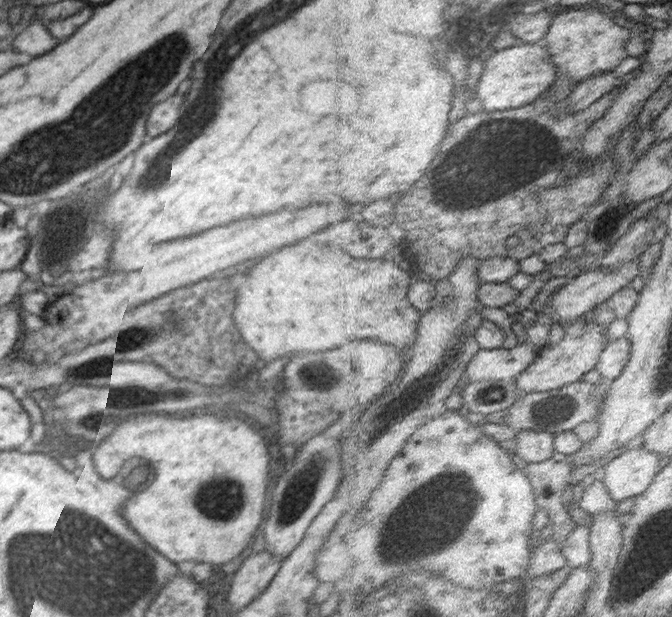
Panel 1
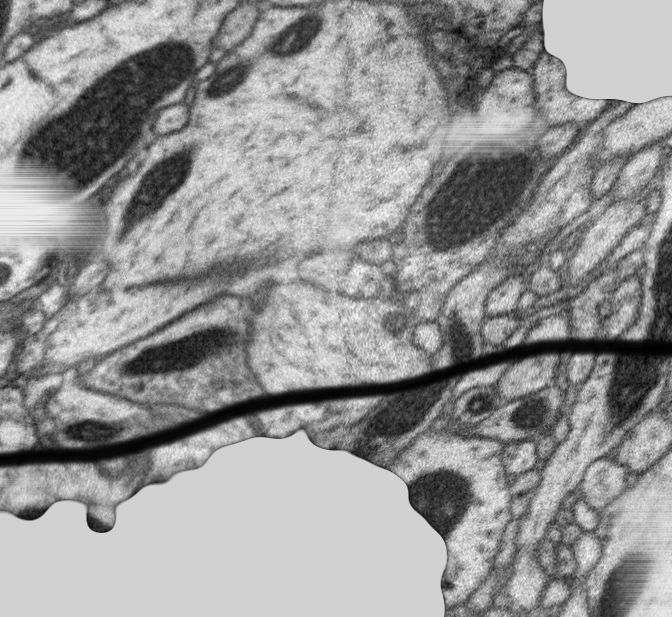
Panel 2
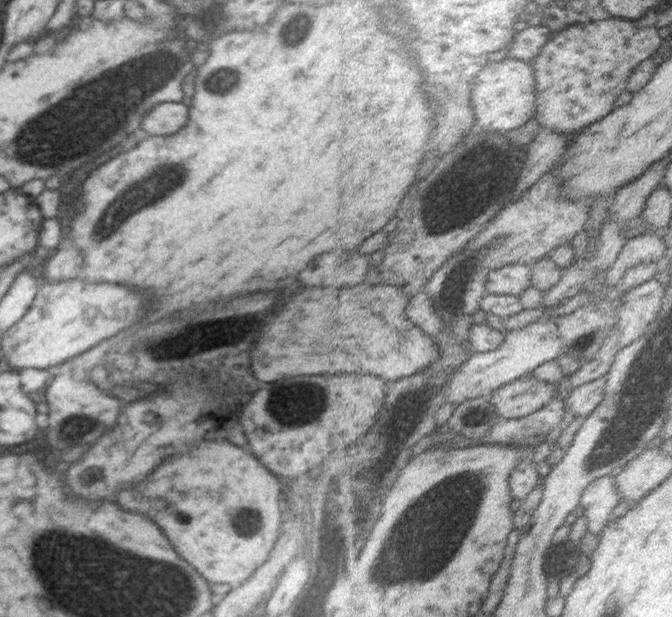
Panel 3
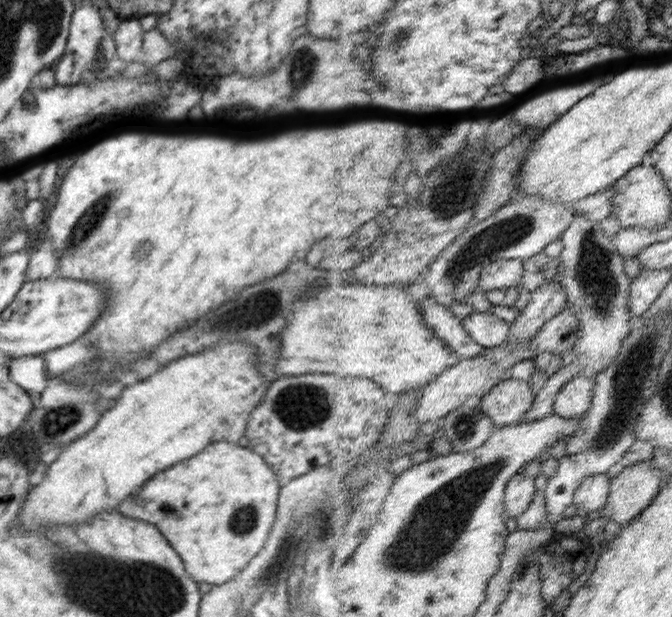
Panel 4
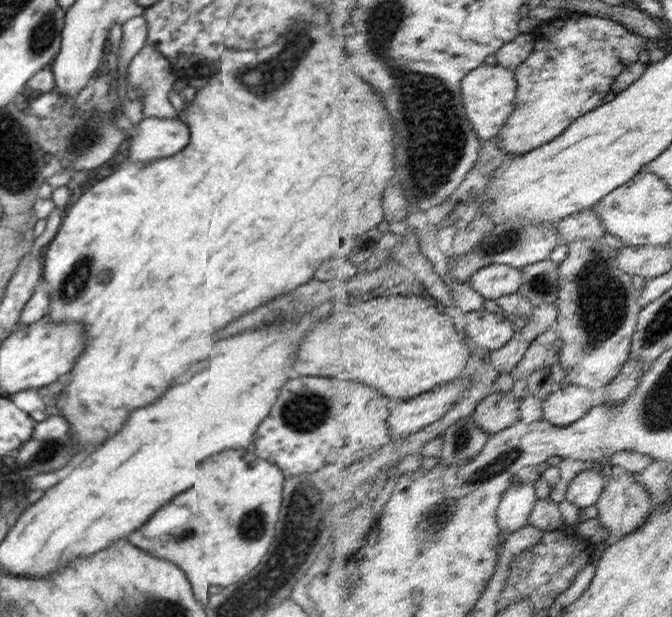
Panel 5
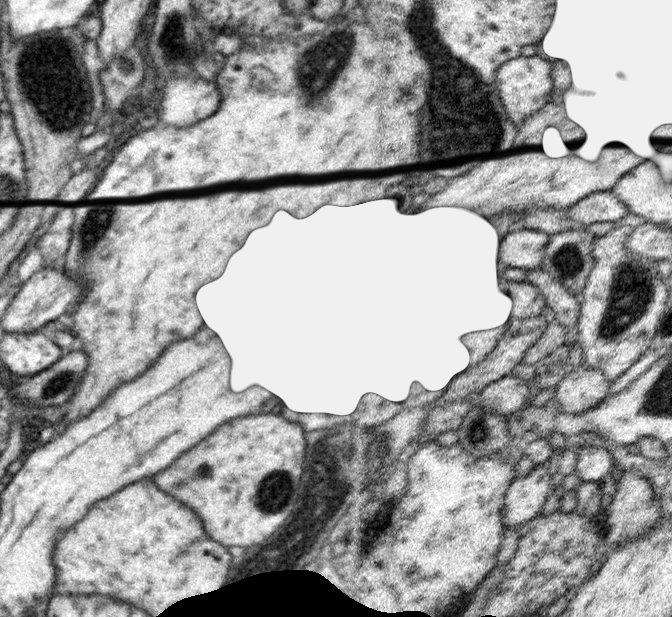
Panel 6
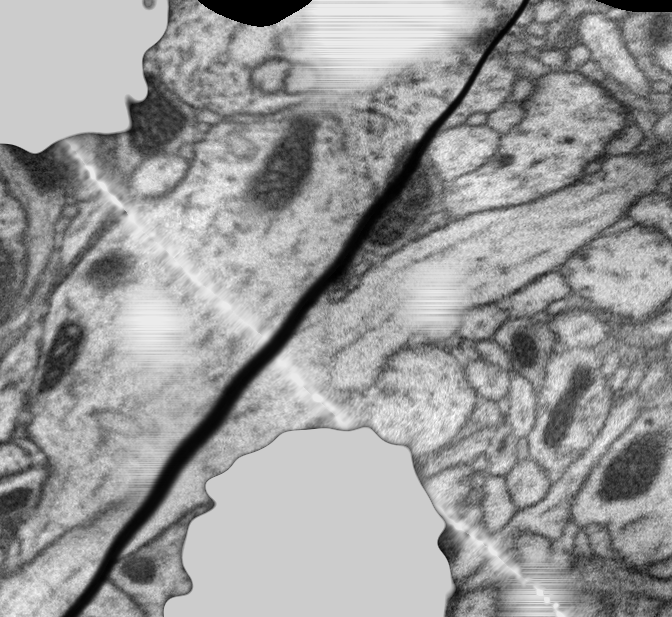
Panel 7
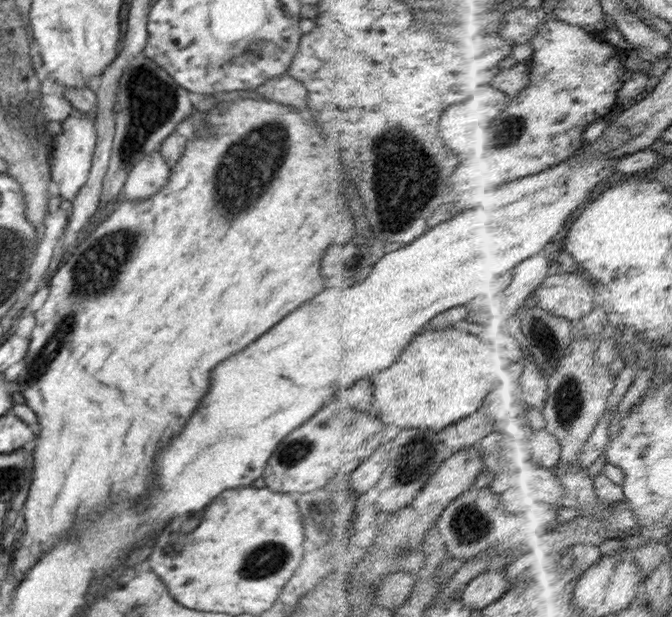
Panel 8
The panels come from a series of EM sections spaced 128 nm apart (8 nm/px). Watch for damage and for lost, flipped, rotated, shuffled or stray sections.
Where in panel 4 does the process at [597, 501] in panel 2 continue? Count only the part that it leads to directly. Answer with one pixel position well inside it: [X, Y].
[596, 494]

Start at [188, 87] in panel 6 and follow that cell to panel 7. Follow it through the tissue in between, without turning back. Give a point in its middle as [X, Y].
[156, 176]

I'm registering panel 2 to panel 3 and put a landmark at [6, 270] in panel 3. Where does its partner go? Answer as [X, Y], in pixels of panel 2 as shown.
[18, 299]

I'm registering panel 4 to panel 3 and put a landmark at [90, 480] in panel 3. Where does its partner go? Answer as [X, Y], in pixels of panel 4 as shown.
[85, 472]

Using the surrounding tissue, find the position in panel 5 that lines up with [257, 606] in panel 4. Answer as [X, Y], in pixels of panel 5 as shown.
[258, 602]

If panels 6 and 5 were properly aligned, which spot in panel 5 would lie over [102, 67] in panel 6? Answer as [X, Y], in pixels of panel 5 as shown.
[61, 125]

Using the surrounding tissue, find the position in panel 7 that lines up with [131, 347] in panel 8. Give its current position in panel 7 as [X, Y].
[151, 383]

